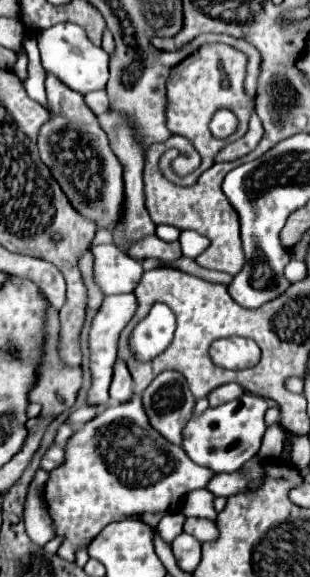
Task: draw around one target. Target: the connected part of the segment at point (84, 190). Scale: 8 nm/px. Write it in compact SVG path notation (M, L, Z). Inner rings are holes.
M45 73L45 91L47 91L47 99L53 107L53 113L51 113L51 121L47 121L41 127L39 155L41 155L43 163L47 167L51 167L53 177L63 187L65 195L71 199L71 205L75 205L81 215L85 215L89 219L95 219L99 229L103 229L103 227L111 229L117 223L119 203L123 203L123 167L121 167L119 159L115 157L115 153L111 151L111 147L107 143L107 137L103 135L99 123L97 123L97 117L85 105L83 95L79 95L77 91L71 91L65 83L59 83L59 79L51 73Z

